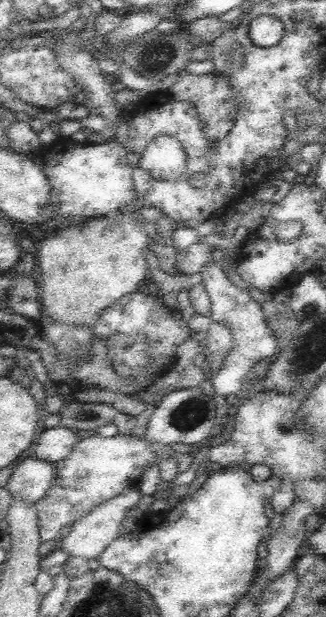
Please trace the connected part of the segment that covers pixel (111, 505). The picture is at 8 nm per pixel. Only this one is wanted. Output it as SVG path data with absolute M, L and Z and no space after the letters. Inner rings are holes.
M134 485L124 489L120 495L104 501L102 505L94 508L88 515L81 517L79 521L73 524L72 530L62 537L60 549L64 550L69 556L83 557L88 560L96 559L108 547L108 544L120 535L122 519L128 515L130 509L134 509L134 506L140 501L140 497L140 490Z

